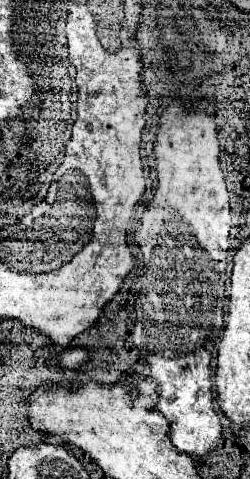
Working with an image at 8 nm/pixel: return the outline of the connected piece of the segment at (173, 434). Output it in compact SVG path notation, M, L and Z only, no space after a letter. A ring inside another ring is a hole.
M140 351L142 359L150 367L152 379L158 383L158 411L166 417L169 426L170 441L181 453L192 457L202 457L210 449L214 449L222 437L222 425L220 415L214 411L214 397L212 397L212 385L210 385L210 361L214 351L188 351L182 353L182 357L174 359L172 355L152 353L152 351Z

